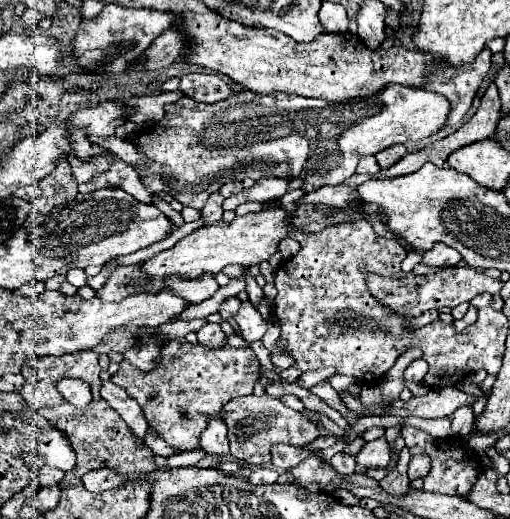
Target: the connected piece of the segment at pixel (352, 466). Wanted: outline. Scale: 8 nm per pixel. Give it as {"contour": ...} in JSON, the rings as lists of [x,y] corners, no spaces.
{"contour":[[[336,454],[332,460],[330,460],[330,464],[332,464],[332,468],[340,474],[340,476],[352,476],[354,472],[356,472],[356,460],[352,458],[352,456],[348,456],[348,454]]]}

